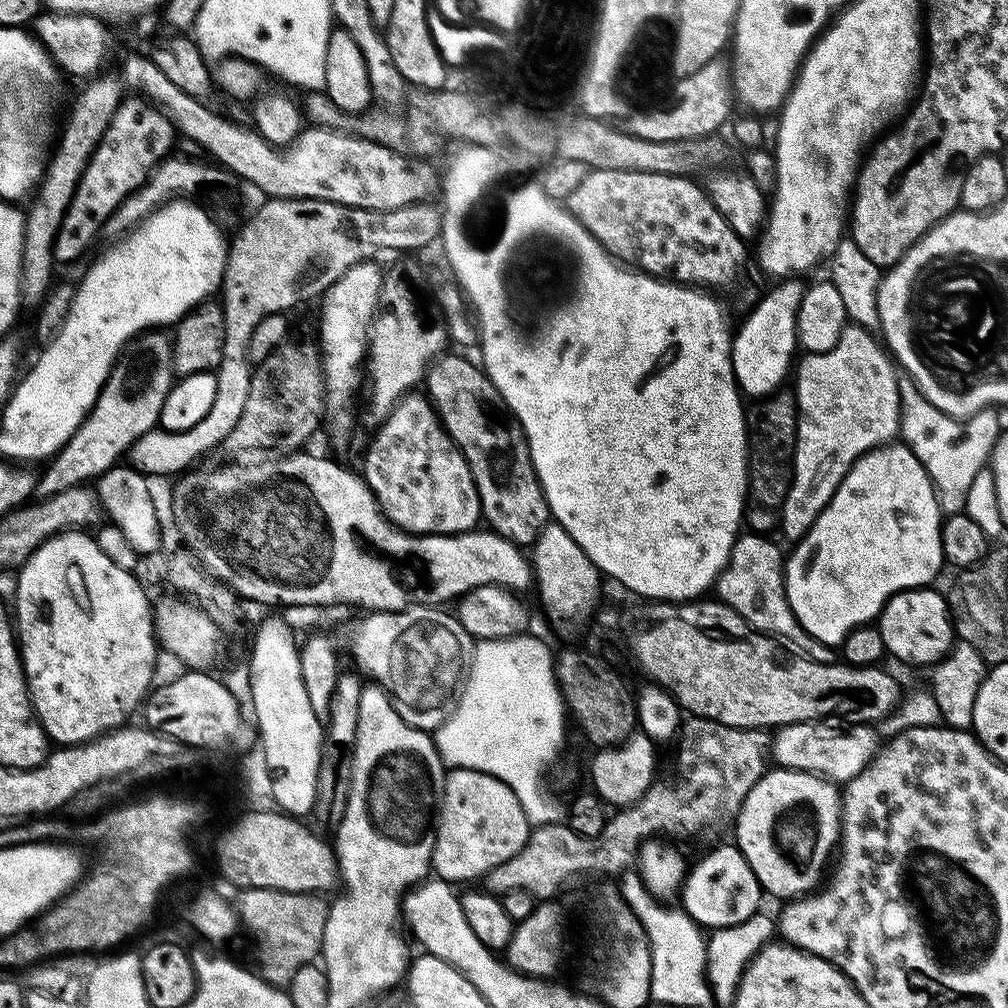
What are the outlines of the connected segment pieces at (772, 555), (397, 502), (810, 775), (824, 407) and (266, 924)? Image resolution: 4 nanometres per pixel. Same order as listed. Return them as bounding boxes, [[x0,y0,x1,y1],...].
[[714,534,817,650],[362,382,489,538],[734,766,842,902],[782,330,893,546],[238,888,329,985]]

